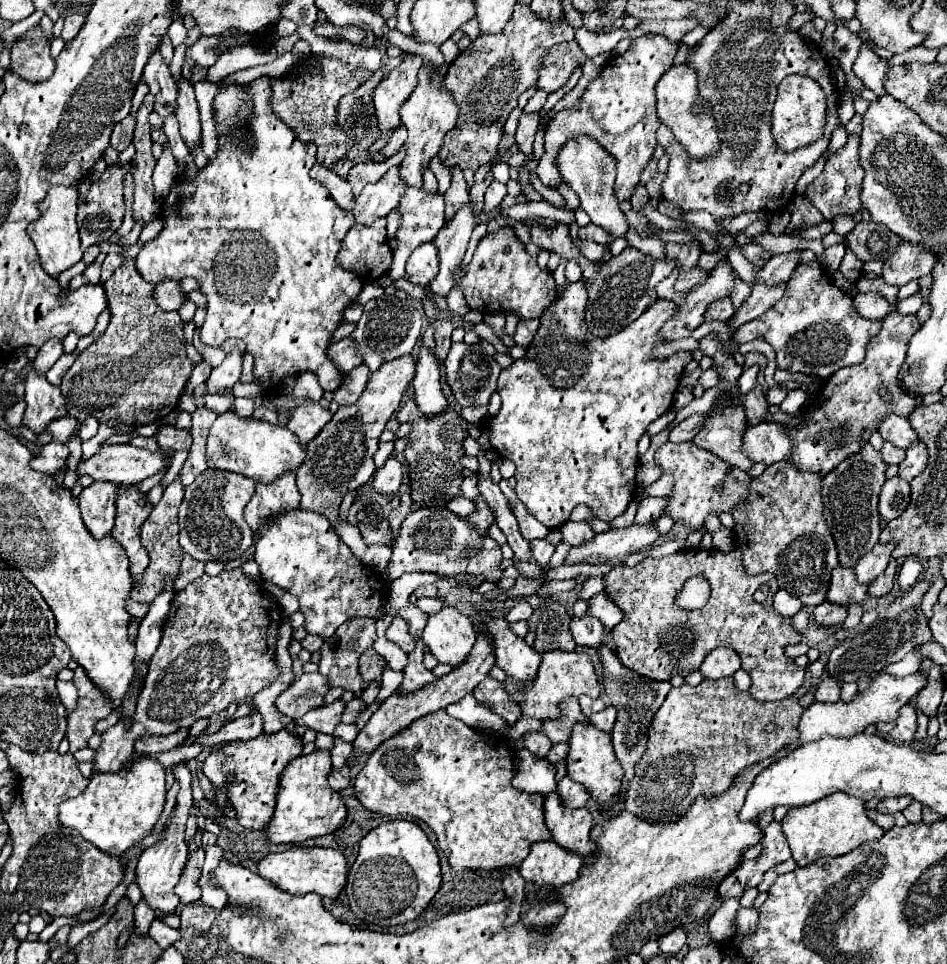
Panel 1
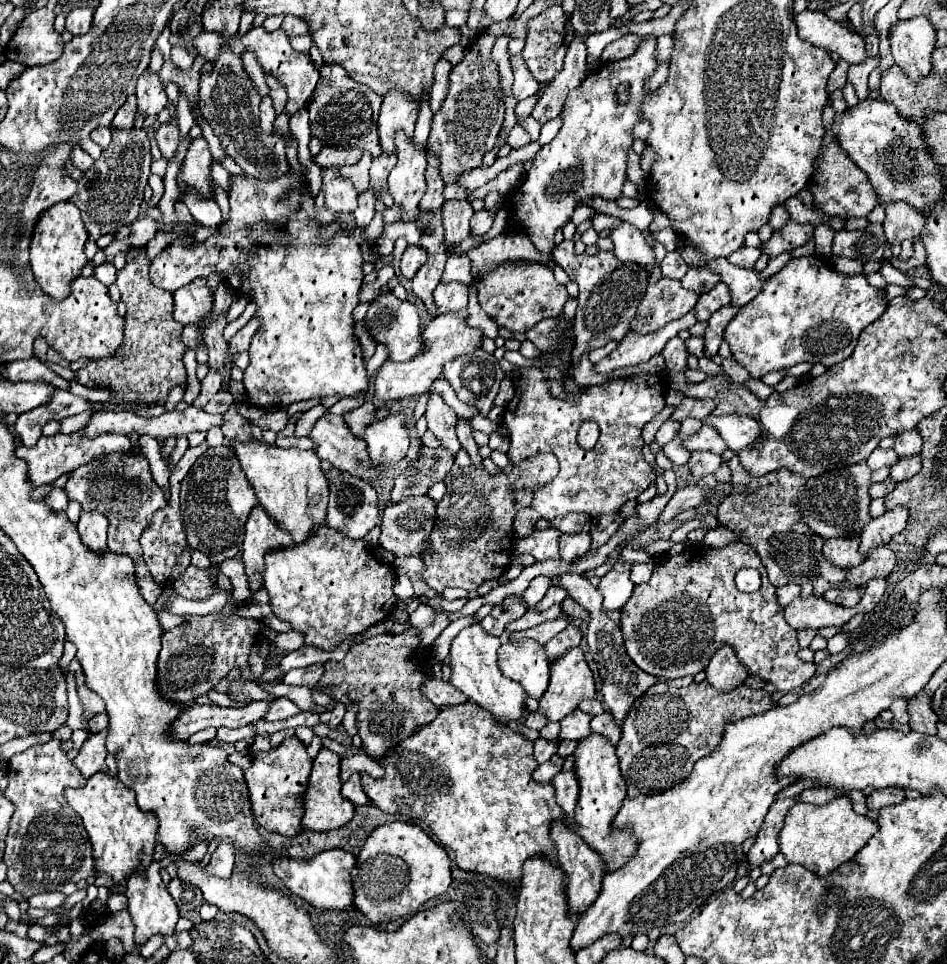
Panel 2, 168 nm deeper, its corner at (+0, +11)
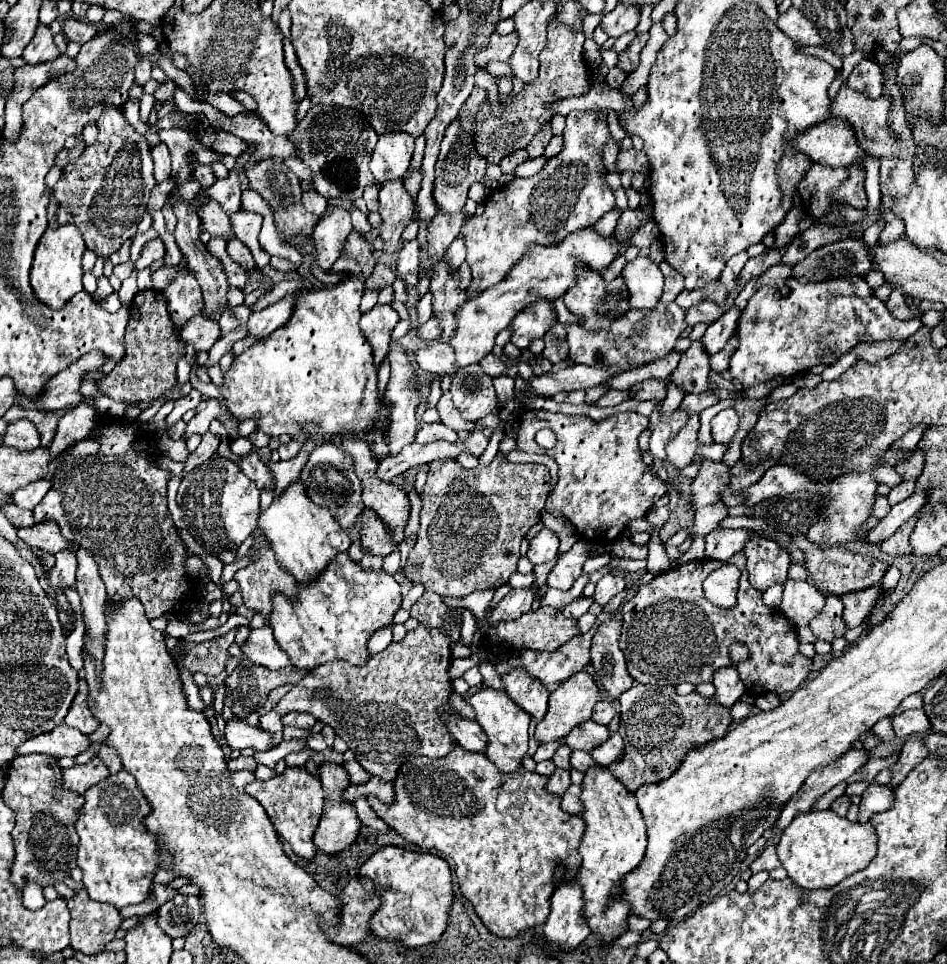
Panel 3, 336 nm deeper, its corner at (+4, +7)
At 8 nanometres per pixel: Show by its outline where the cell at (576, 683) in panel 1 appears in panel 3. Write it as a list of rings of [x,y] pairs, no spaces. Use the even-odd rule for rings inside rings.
[[[585,671],[571,675],[569,679],[559,683],[559,687],[549,695],[549,709],[547,709],[545,717],[537,723],[537,729],[535,729],[537,741],[545,743],[545,741],[563,739],[575,725],[583,723],[585,719],[591,719],[591,711],[593,711],[597,701],[601,701],[601,695],[599,695],[599,689],[593,681],[593,677]]]

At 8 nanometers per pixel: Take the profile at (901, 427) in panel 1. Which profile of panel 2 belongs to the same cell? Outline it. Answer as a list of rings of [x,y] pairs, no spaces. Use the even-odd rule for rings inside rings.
[[[917,429],[913,431],[903,431],[895,437],[895,453],[899,457],[911,457],[911,455],[919,455],[921,453],[921,445],[923,445],[923,439],[919,437]]]

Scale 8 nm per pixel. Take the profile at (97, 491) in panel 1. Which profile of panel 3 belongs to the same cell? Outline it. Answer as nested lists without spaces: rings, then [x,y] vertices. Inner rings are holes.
[[[79,547],[77,549],[77,593],[81,595],[81,607],[83,607],[83,621],[85,621],[85,647],[89,653],[95,653],[95,657],[103,657],[103,633],[107,629],[105,617],[103,617],[103,603],[107,601],[105,583],[99,575],[99,567],[95,563],[95,555]]]

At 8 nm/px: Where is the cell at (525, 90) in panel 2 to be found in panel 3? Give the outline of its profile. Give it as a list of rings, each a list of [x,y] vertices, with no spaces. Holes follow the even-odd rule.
[[[493,33],[489,39],[489,45],[475,53],[475,65],[483,67],[489,61],[505,61],[507,63],[511,59],[515,47],[517,47],[517,33],[511,33],[505,37]]]

